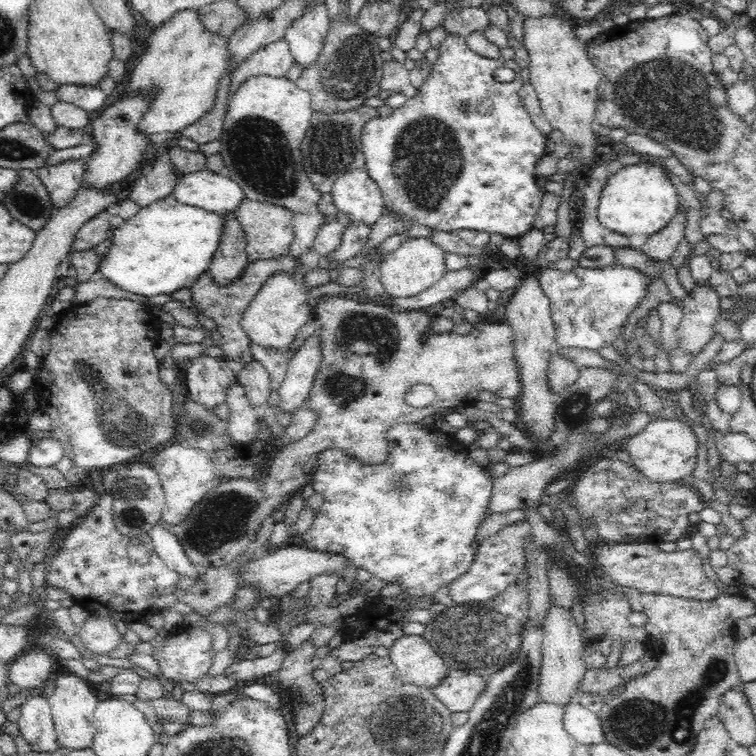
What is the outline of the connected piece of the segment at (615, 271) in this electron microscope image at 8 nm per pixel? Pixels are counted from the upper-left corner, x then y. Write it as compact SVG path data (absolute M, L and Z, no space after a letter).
M618 261L612 266L601 268L576 266L570 272L543 266L539 281L544 293L550 298L557 346L596 351L604 346L612 346L614 340L621 336L628 316L648 294L650 283L650 279L642 272L636 268L625 268Z

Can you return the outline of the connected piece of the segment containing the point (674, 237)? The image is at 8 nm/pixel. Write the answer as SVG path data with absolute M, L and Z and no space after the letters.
M683 201L680 202L677 213L671 221L660 232L648 237L647 242L642 246L642 251L650 255L652 259L660 261L661 265L670 260L673 250L684 238L684 226L686 226L687 210L689 208Z

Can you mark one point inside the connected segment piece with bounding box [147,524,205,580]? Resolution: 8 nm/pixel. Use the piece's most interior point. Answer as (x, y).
(168, 548)

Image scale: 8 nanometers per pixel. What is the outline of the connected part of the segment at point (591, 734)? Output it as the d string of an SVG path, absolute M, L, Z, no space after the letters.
M577 700L568 703L563 714L564 728L582 745L606 743L600 717Z

